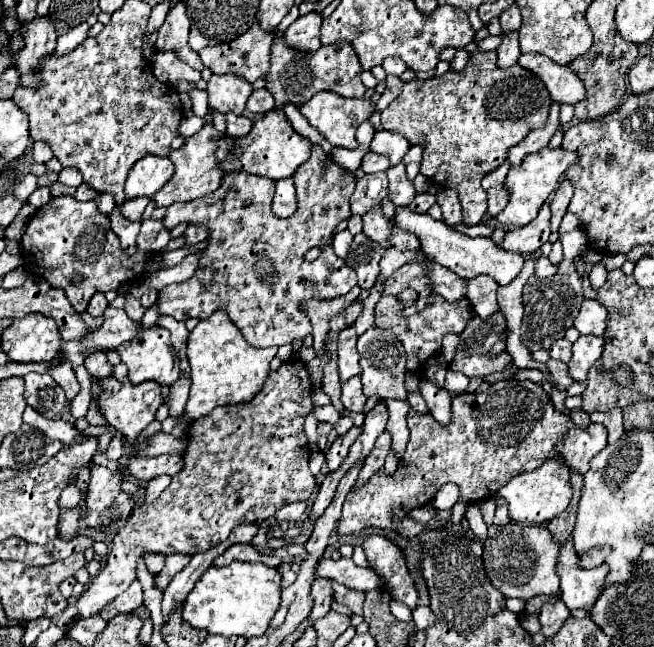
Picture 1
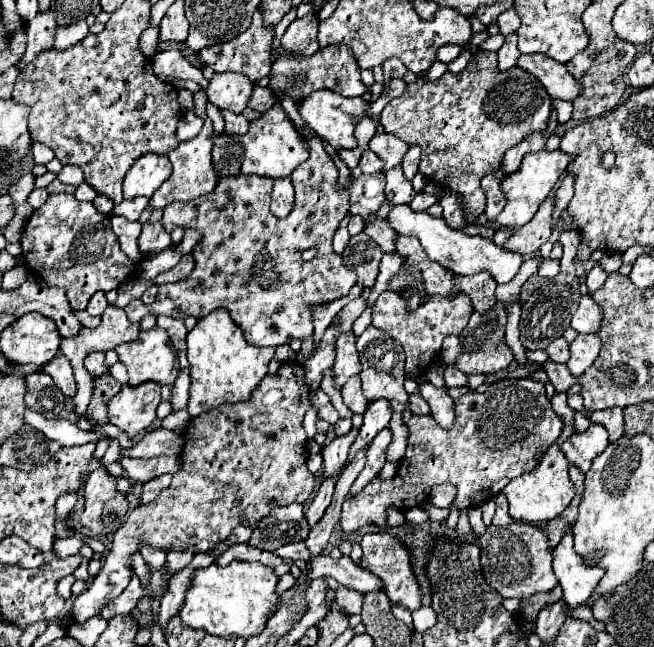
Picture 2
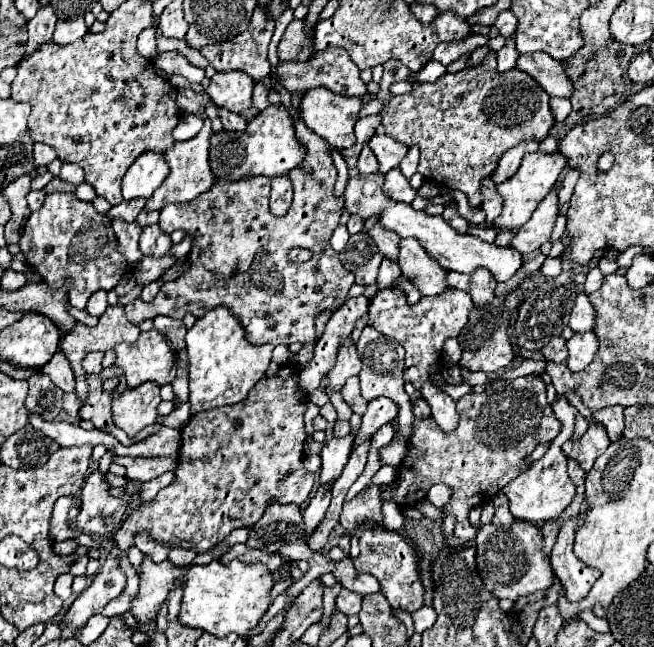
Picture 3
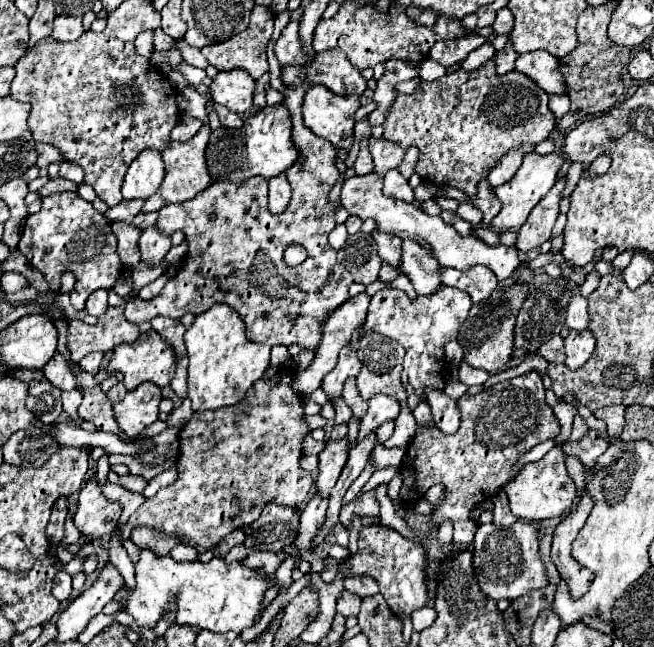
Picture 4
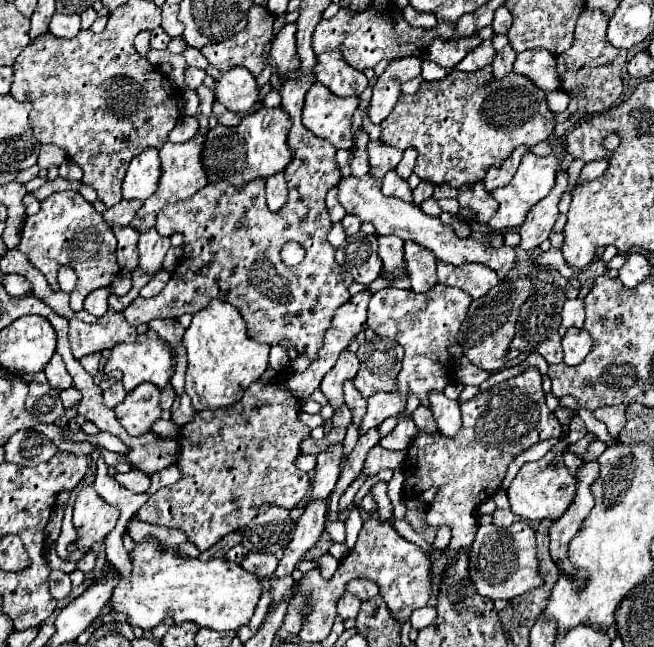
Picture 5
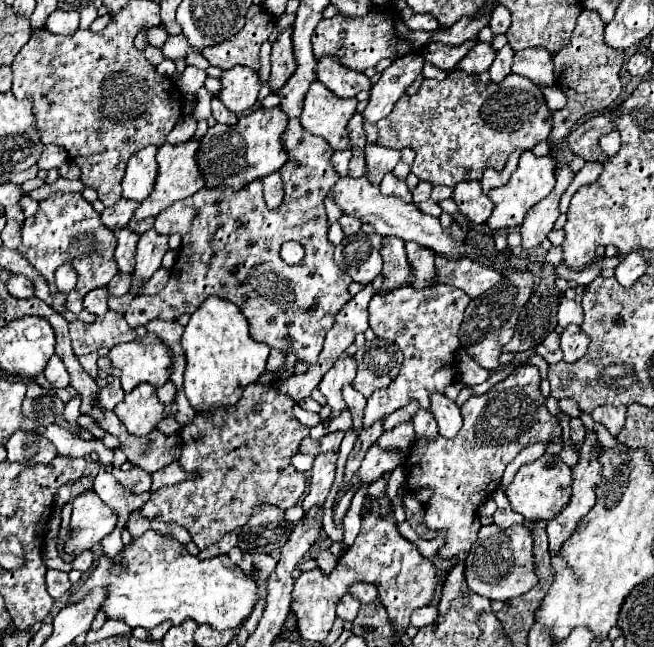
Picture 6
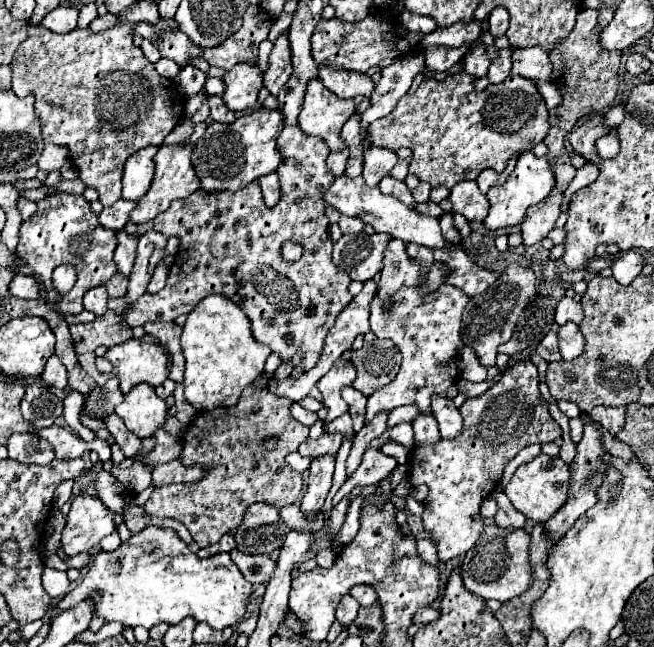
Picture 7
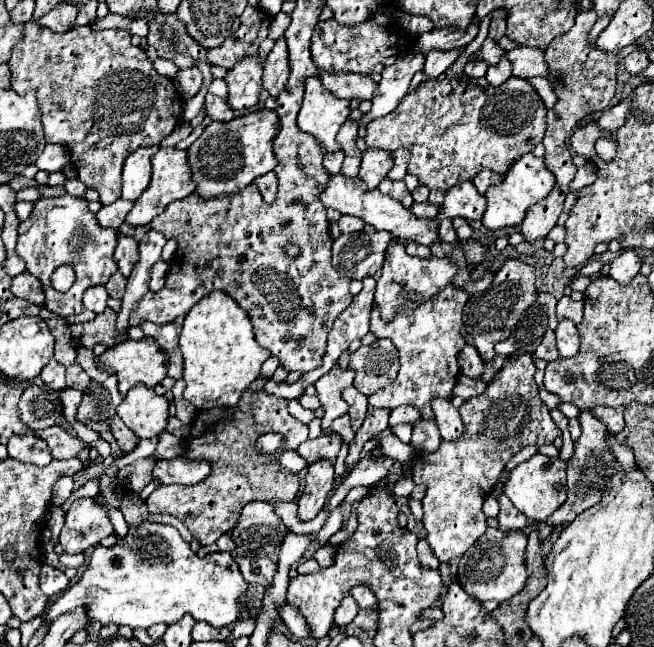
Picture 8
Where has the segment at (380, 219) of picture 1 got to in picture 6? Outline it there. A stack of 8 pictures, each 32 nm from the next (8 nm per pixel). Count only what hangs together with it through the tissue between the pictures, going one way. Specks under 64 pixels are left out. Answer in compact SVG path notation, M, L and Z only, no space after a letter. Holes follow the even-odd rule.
M388 236L382 246L382 258L384 258L384 268L382 268L382 292L392 292L404 284L412 286L414 272L412 264L408 264L406 252L404 252L404 242L400 238Z

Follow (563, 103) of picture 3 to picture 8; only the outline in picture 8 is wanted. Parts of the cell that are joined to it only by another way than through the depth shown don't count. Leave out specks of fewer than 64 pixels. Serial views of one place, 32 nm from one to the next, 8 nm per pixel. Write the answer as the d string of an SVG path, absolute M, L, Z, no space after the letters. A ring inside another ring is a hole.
M536 76L536 78L528 78L528 82L532 82L532 88L536 88L538 96L544 100L546 108L552 108L556 104L556 94L552 92L552 88L550 88L550 84L548 84L546 78Z

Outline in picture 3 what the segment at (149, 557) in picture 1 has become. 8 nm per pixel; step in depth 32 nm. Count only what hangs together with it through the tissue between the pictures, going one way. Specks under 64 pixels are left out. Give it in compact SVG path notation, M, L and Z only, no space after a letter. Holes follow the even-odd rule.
M140 532L138 536L134 536L134 542L144 554L148 554L150 558L154 556L156 562L162 562L164 558L168 558L168 552L172 550L172 544L162 544L158 540L152 540L152 536L148 536L148 532Z

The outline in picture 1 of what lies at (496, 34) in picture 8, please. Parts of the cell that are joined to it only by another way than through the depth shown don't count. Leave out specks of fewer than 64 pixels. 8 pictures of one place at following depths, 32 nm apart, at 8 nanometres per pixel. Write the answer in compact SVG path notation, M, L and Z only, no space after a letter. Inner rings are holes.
M512 4L508 10L504 10L500 14L502 32L514 32L520 28L520 24L522 24L522 16L520 16L520 10L516 8L516 4Z

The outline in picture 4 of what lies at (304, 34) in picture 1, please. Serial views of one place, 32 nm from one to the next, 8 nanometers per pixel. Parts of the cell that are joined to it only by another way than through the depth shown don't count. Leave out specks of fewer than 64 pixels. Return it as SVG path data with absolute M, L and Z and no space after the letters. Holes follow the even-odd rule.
M288 22L288 26L282 30L280 38L274 44L274 54L282 68L304 64L304 54L298 42L298 22Z

